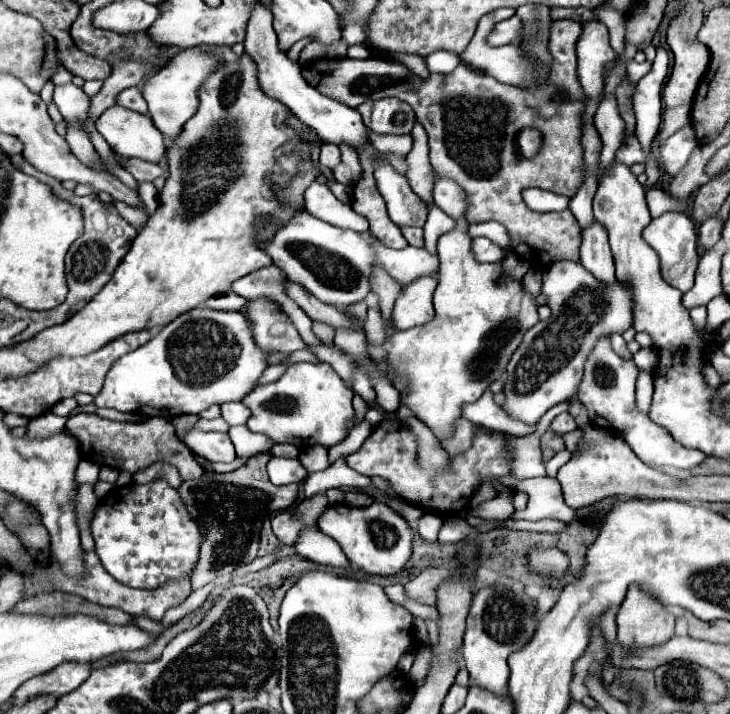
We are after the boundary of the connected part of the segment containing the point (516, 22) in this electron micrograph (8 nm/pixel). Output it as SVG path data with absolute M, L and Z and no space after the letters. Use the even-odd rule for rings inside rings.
M511 16L507 20L501 20L493 26L493 30L489 32L487 36L487 42L491 46L505 46L505 44L511 44L513 38L519 34L519 28L521 28L521 20L517 16Z

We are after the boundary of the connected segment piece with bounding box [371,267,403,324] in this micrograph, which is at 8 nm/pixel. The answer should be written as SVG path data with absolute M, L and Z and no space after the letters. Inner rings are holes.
M375 267L373 274L371 274L371 286L373 286L373 292L379 294L379 306L381 306L381 314L385 318L385 324L391 322L391 308L393 308L393 302L397 300L399 292L401 292L401 284L395 282L385 270L381 267Z

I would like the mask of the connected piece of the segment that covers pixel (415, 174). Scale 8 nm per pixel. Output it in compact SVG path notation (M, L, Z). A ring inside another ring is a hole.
M415 122L411 135L414 142L411 152L407 154L407 180L419 198L433 204L433 166L429 162L427 134L423 126Z

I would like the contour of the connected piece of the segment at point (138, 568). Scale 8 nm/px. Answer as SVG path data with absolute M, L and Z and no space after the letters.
M165 480L113 490L99 504L91 528L105 570L131 588L159 588L171 578L191 574L199 560L199 526L189 518L179 492Z

